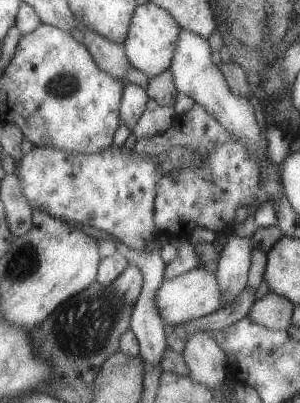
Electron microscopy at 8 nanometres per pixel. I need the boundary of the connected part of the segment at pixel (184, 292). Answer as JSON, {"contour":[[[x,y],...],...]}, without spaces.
{"contour":[[[203,266],[179,276],[164,278],[154,295],[154,302],[164,323],[172,326],[212,314],[222,307],[221,290],[216,275],[206,271]]]}

